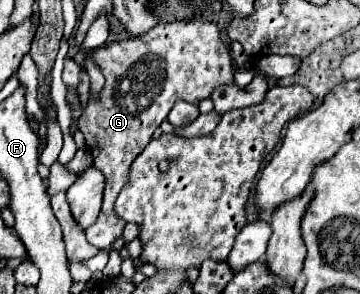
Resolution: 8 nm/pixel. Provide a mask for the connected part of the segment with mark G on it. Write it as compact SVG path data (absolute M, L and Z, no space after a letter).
M207 19L157 25L141 37L95 49L93 59L105 75L105 85L99 101L89 97L89 105L79 121L79 131L85 135L95 167L105 175L105 197L97 221L85 233L91 245L109 249L125 227L125 221L115 215L113 203L129 179L133 159L147 147L153 131L167 119L177 99L199 105L211 97L217 87L233 83L233 67L217 25Z

